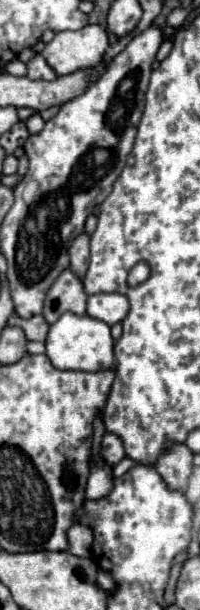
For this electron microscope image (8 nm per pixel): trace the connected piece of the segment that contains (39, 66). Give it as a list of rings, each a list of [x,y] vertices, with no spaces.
[[[40,53],[32,61],[28,61],[26,67],[28,67],[28,79],[46,79],[46,81],[52,81],[56,77],[52,67],[46,63],[46,59]]]

